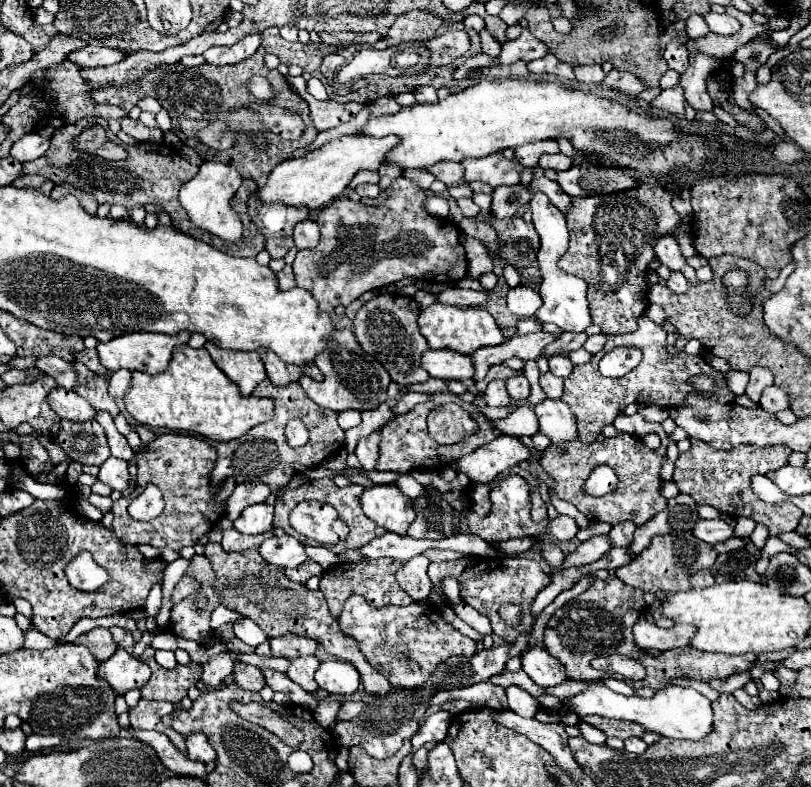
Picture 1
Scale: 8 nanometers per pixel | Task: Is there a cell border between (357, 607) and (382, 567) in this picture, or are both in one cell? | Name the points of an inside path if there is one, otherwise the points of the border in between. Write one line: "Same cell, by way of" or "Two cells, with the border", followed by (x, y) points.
Two cells, with the border (338, 618), (343, 611), (347, 598), (353, 594), (363, 596), (373, 608), (378, 609), (390, 605), (409, 606), (414, 601)

